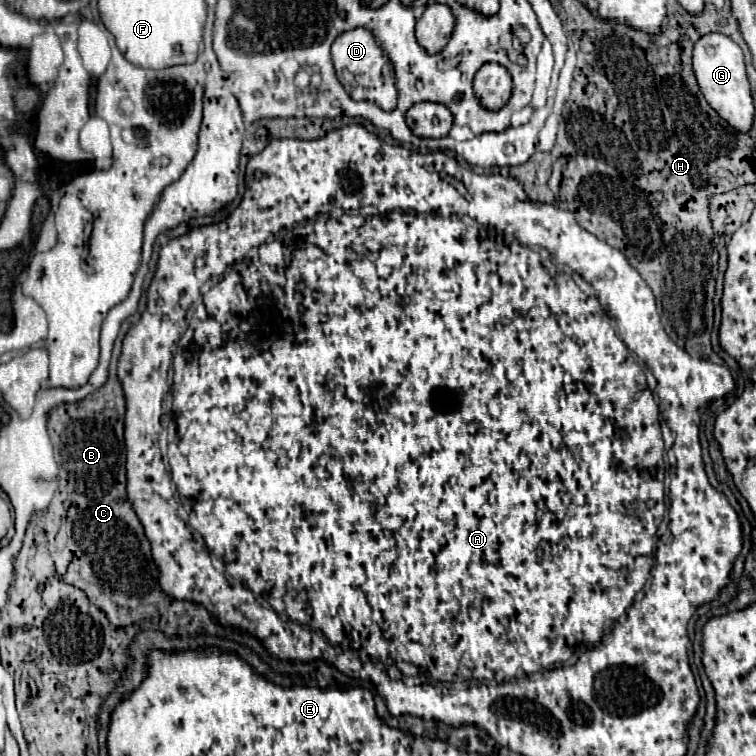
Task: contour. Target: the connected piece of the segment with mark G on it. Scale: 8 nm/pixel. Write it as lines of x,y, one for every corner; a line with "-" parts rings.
708,33
700,37
694,45
694,73
700,85
702,95
710,103
710,107
726,119
734,129
748,131
754,119
754,105
752,93
744,69
744,55
742,49
722,33

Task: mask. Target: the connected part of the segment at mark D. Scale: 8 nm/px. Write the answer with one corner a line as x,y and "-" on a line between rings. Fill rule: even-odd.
356,27
352,31
340,33
336,37
336,41
332,43
332,61
334,61
334,69
336,69
336,75
338,75
340,83
350,93
352,99
372,101
378,107
382,107
384,111
392,111
396,107
396,75
394,75
394,67
392,67
392,61
386,55
386,51
378,45
372,31
368,31
364,27
-
348,73
354,77
356,87
350,85
350,81
346,77

